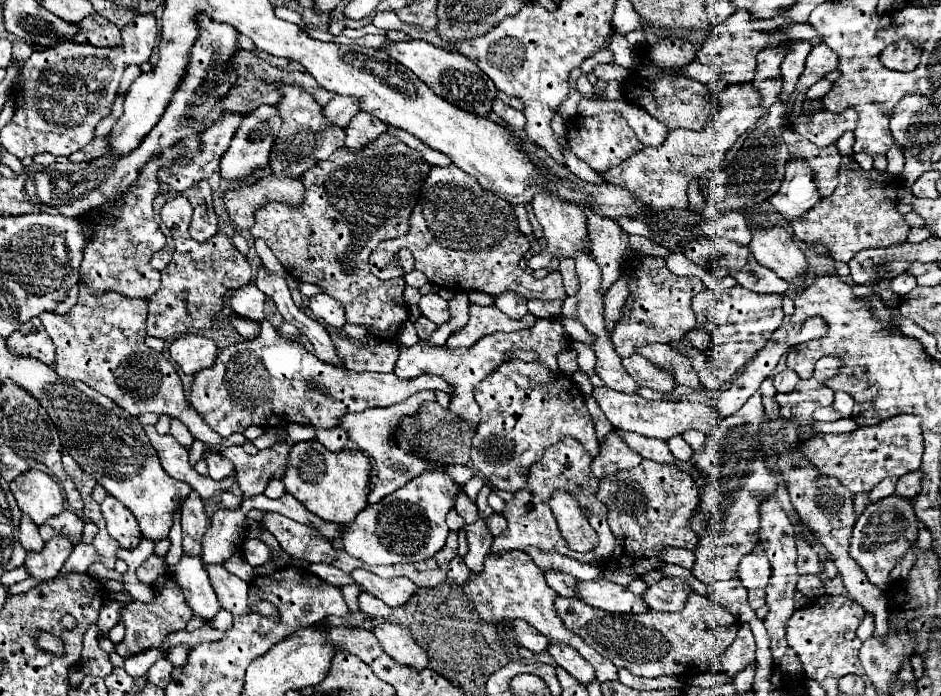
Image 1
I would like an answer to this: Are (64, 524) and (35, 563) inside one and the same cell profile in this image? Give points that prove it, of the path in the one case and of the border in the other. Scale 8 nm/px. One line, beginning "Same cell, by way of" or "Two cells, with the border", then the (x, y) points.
Two cells, with the border (45, 543), (49, 542), (52, 539), (53, 535), (61, 534), (62, 536), (69, 538), (73, 545)

